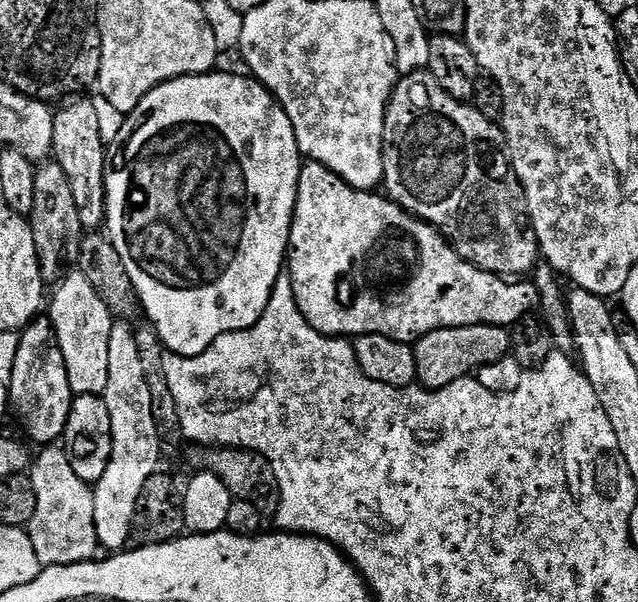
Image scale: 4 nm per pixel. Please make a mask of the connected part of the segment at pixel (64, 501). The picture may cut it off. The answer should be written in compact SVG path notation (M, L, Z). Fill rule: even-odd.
M47 445L43 451L34 456L29 468L29 474L33 481L33 493L37 493L37 509L33 513L31 522L26 524L25 530L31 536L33 549L37 553L40 564L43 567L62 567L65 563L85 563L96 558L95 550L100 550L97 537L97 525L93 521L93 505L95 504L95 492L92 484L81 481L77 473L73 473L71 458L66 450L59 445Z

